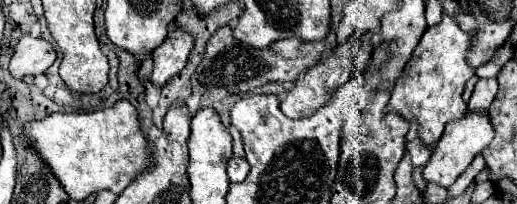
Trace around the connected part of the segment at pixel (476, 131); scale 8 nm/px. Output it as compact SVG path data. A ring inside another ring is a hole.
M469 110L463 118L453 120L451 124L445 126L441 140L435 144L433 154L431 154L429 162L425 164L425 170L423 170L425 180L435 182L435 184L443 184L443 186L451 186L465 172L465 168L473 162L473 158L489 146L493 136L495 136L495 130L493 130L493 124L489 120L487 110L477 110L477 112Z

